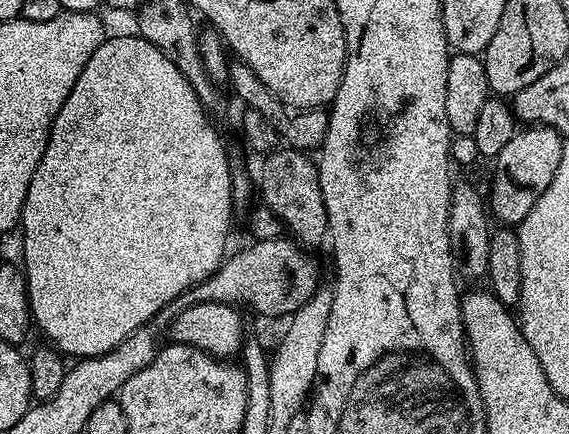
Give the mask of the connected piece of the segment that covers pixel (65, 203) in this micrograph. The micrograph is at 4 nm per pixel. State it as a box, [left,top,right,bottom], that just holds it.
[20,33,232,360]

